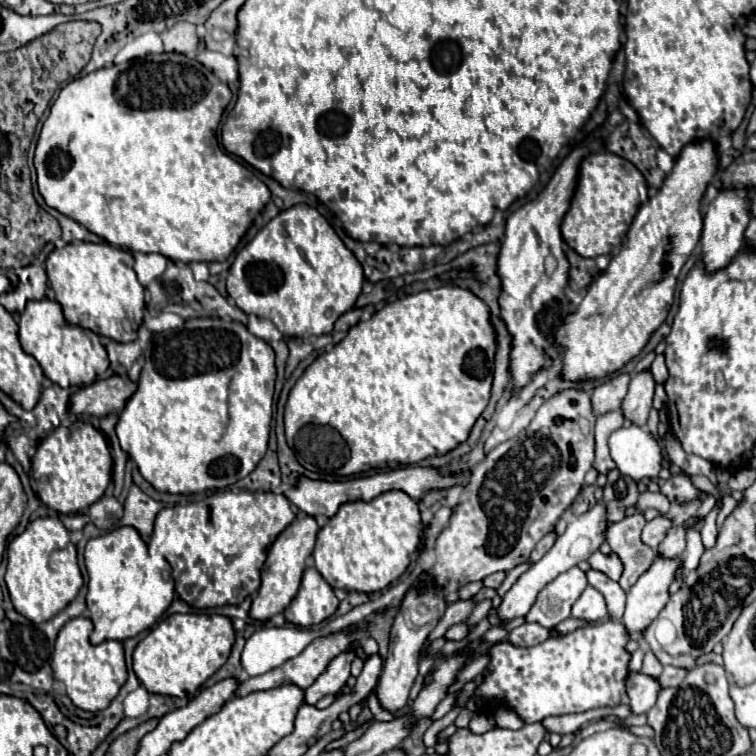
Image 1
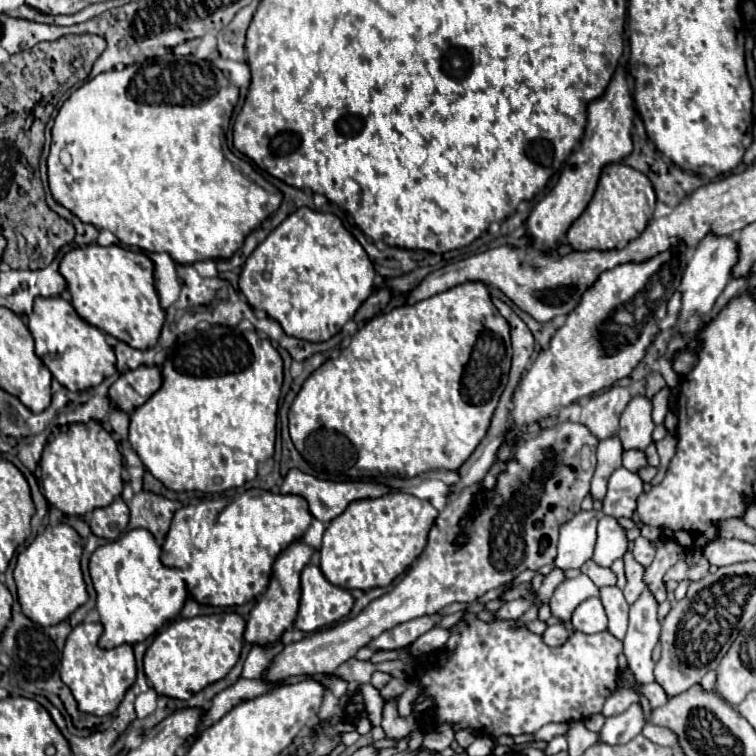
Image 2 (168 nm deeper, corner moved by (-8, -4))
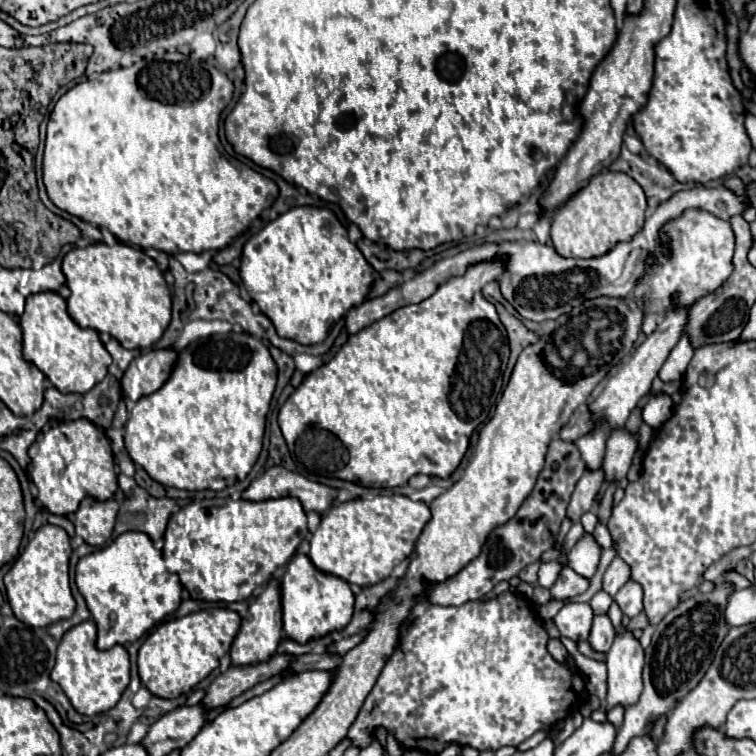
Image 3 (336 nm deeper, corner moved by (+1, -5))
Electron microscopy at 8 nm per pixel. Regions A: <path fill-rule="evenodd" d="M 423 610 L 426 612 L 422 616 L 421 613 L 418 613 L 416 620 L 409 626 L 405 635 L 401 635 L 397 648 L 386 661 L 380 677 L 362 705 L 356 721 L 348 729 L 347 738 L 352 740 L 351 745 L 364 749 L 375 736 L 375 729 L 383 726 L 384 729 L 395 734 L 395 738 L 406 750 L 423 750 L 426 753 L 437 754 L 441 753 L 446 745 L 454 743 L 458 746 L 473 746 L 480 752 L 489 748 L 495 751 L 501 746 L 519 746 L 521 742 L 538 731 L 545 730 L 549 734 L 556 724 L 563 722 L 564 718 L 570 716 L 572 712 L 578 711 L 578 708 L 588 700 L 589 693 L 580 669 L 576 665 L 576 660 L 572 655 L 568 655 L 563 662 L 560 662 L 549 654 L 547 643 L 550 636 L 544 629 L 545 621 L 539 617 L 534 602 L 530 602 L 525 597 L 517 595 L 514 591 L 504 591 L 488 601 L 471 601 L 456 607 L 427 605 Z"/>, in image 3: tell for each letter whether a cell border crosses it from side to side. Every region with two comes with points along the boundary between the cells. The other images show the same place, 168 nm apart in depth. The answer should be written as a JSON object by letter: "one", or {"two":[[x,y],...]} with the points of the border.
{"A":"one"}

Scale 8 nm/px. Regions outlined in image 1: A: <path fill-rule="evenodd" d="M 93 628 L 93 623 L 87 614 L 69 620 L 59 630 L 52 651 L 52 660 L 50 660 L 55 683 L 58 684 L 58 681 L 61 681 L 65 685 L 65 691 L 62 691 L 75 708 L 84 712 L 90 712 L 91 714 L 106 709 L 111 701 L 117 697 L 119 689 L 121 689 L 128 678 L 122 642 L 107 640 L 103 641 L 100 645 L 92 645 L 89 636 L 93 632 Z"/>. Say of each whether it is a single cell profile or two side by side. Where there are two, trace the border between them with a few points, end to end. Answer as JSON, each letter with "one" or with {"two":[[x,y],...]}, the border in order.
{"A":"one"}

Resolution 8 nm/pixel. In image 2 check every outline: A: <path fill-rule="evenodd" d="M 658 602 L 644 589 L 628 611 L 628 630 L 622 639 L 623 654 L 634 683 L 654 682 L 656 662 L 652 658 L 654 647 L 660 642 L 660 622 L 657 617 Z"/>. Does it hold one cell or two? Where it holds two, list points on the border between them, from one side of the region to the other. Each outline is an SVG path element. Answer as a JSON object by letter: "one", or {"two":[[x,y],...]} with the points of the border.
{"A":"one"}

